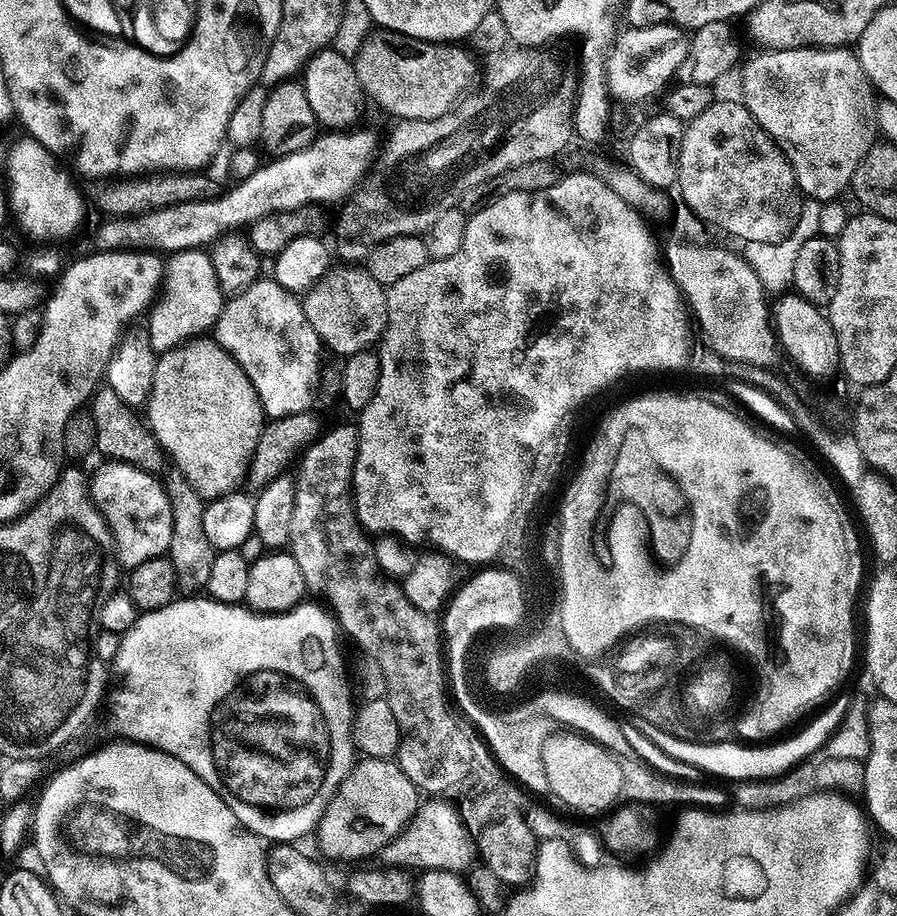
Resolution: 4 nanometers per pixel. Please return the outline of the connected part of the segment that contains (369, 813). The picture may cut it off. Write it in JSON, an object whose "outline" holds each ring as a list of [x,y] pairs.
{"outline":[[[364,758],[339,781],[336,797],[323,809],[314,840],[326,855],[338,860],[375,857],[412,823],[418,807],[418,789],[391,759]]]}

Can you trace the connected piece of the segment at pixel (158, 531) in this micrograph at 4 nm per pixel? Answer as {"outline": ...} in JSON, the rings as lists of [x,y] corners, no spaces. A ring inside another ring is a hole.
{"outline":[[[105,459],[104,464],[90,472],[90,495],[96,503],[96,511],[104,518],[109,531],[112,532],[112,543],[116,556],[131,570],[138,562],[146,562],[150,558],[158,558],[167,553],[170,546],[170,530],[172,529],[172,499],[163,483],[153,473],[144,472],[134,464],[122,460]]]}

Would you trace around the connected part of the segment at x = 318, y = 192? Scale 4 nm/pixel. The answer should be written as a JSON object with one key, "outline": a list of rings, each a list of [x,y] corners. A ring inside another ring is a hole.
{"outline":[[[332,130],[329,132],[321,133],[317,135],[314,143],[311,143],[310,146],[303,148],[300,151],[295,151],[294,154],[288,154],[280,157],[275,157],[270,161],[267,161],[268,164],[260,167],[258,170],[254,171],[246,180],[242,181],[238,186],[230,189],[226,194],[218,197],[216,200],[208,200],[209,198],[201,198],[199,200],[188,200],[185,203],[176,203],[171,204],[168,207],[156,208],[154,211],[139,213],[134,217],[113,217],[105,219],[102,224],[106,227],[106,232],[104,232],[104,236],[100,238],[100,245],[97,246],[97,251],[121,251],[123,248],[129,248],[132,250],[157,250],[163,252],[162,250],[166,250],[167,253],[179,252],[182,249],[188,248],[199,248],[199,247],[207,247],[211,245],[213,241],[217,239],[217,237],[222,236],[225,232],[235,231],[247,226],[250,226],[254,221],[261,220],[264,216],[269,216],[274,212],[293,212],[294,209],[309,207],[309,206],[324,206],[326,204],[337,204],[343,203],[348,196],[355,191],[355,187],[360,183],[361,180],[367,176],[368,172],[371,171],[371,166],[375,161],[376,157],[376,149],[378,146],[378,140],[376,144],[375,136],[368,130],[344,130],[344,131],[336,131]]]}

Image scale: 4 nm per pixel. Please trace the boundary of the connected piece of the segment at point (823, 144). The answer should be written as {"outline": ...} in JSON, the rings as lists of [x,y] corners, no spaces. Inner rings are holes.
{"outline":[[[848,46],[778,48],[758,54],[740,72],[742,103],[780,147],[794,170],[797,189],[807,199],[823,202],[843,197],[862,154],[874,142],[869,89],[860,59]]]}

